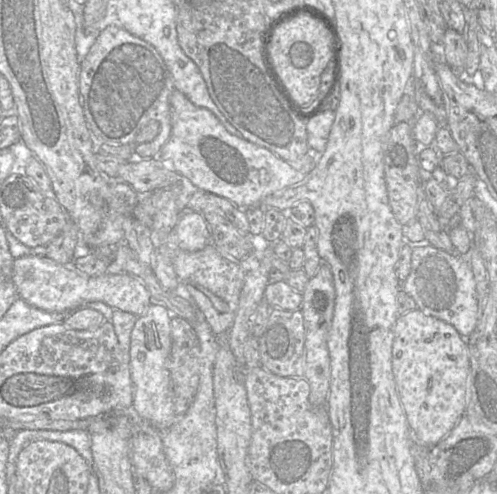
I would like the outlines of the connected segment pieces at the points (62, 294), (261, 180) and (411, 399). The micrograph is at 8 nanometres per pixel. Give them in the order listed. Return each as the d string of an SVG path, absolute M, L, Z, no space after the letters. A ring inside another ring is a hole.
M23 256L13 260L12 279L17 297L29 305L52 313L71 313L89 302L103 302L113 309L142 315L151 304L145 285L127 273L87 276L72 265L60 265L45 256Z
M176 89L170 95L170 106L171 135L159 151L159 160L188 179L196 189L226 198L237 207L247 209L261 206L267 196L305 179L307 174L295 170L267 148L231 135L211 111L195 106ZM261 169L268 177L262 177Z
M415 308L396 319L391 366L411 434L423 445L437 445L466 415L470 375L467 343L454 326Z

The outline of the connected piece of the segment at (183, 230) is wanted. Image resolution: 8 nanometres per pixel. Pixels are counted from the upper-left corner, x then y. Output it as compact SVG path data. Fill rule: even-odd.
M185 210L174 227L174 240L181 250L195 252L212 244L211 232L203 214Z

